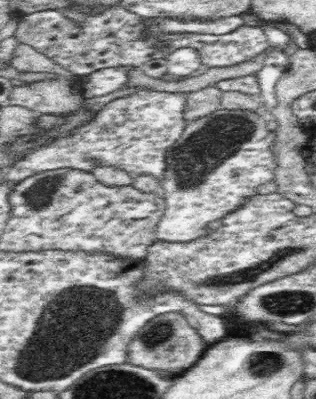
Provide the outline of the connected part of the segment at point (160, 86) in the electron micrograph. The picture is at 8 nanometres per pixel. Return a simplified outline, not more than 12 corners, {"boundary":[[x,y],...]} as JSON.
{"boundary":[[274,48],[240,66],[216,66],[186,80],[156,80],[142,70],[128,72],[126,86],[156,92],[198,92],[220,80],[258,74]]}

